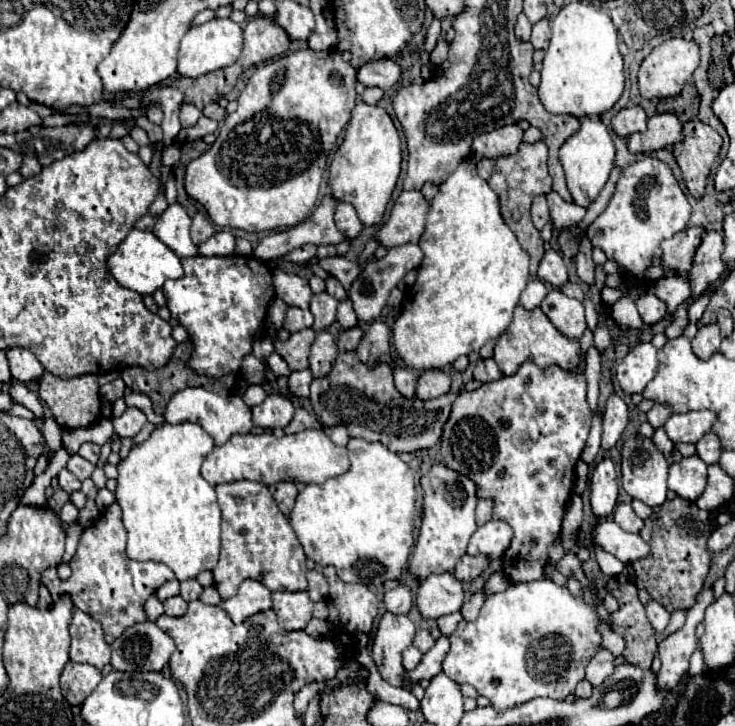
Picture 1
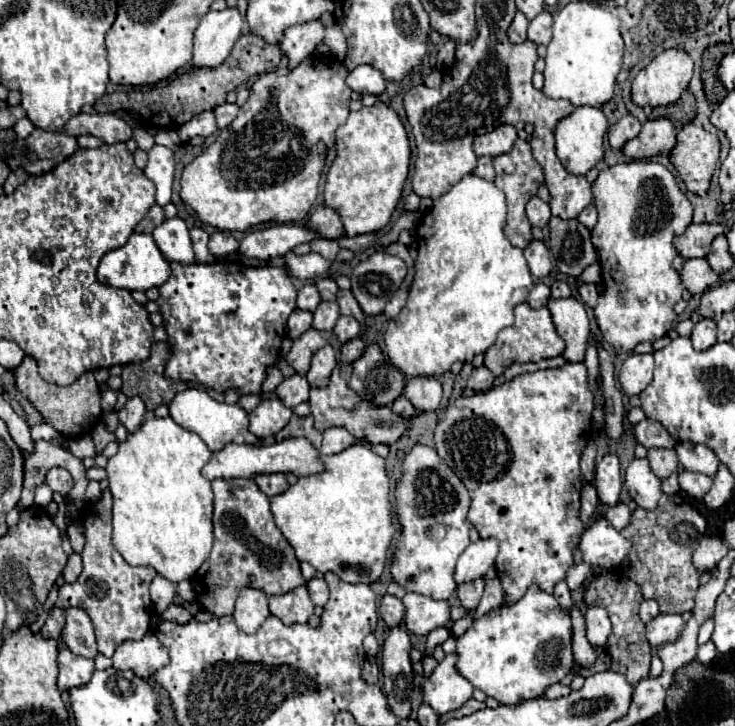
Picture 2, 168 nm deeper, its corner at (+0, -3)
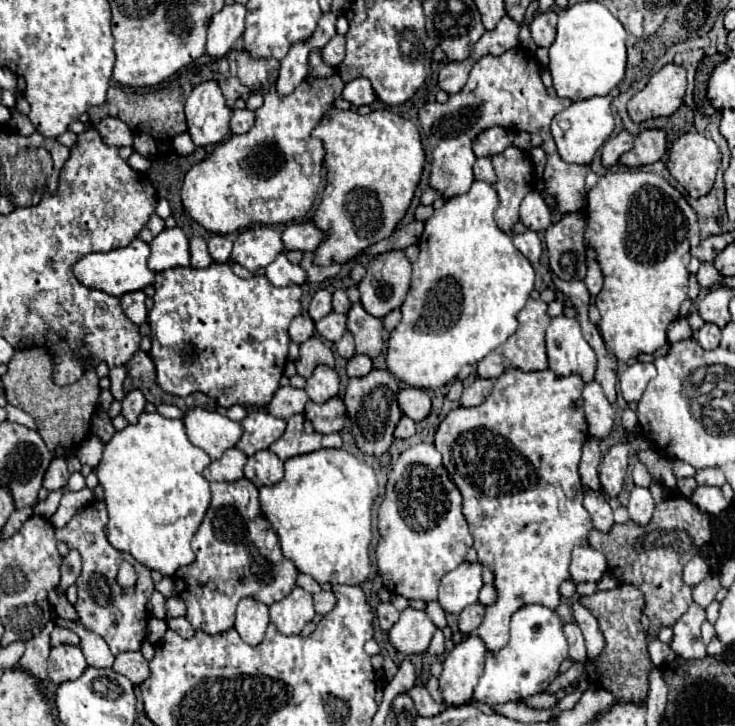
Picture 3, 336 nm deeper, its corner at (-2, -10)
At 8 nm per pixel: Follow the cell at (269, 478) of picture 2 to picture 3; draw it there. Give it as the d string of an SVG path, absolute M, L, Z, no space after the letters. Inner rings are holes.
M260 450L248 458L244 476L256 486L276 486L284 478L284 462L270 450Z

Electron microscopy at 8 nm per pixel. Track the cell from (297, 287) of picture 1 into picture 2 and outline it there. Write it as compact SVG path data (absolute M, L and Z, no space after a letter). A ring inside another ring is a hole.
M306 285L298 291L298 309L304 309L304 311L314 311L320 303L320 293L314 285Z

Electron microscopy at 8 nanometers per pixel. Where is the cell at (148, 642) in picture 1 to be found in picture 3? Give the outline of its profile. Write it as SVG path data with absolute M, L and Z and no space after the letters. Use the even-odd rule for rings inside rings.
M122 652L122 654L118 654L112 668L118 674L124 674L136 686L140 686L150 676L150 666L148 666L148 660L142 656L142 652Z

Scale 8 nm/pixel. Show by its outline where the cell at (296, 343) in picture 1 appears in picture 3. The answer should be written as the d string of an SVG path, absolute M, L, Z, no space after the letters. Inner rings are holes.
M312 336L300 344L300 356L294 364L300 376L310 378L318 364L334 366L334 356L332 356L332 350L318 336Z

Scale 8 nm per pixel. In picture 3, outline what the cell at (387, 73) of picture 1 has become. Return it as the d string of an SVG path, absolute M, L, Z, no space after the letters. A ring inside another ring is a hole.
M356 78L356 80L350 80L346 86L344 86L344 92L342 96L354 104L354 106L362 106L362 104L372 104L376 100L376 94L374 94L374 88L370 84L368 78Z

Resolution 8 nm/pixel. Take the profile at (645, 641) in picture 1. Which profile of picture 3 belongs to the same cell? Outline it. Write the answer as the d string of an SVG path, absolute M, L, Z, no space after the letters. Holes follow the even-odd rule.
M618 584L616 588L606 592L598 590L590 596L582 596L580 604L596 616L606 638L606 648L596 660L596 682L612 690L618 702L644 702L648 696L648 674L652 662L646 650L648 640L640 622L640 616L644 612L642 592L632 584Z

